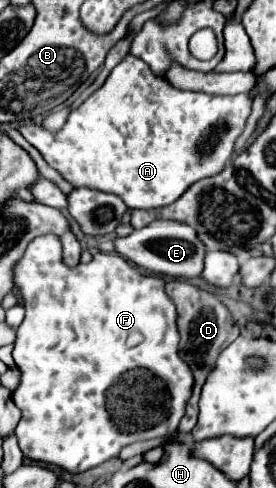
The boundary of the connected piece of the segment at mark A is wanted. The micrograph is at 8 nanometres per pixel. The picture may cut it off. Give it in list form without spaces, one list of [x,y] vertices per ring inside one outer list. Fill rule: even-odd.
[[[131,53],[109,73],[107,81],[69,113],[61,131],[49,133],[39,125],[21,125],[21,135],[57,169],[73,187],[89,187],[113,193],[129,209],[159,209],[177,201],[193,183],[217,175],[233,153],[237,137],[251,115],[251,95],[207,95],[175,89],[165,77],[147,69],[147,63]]]

